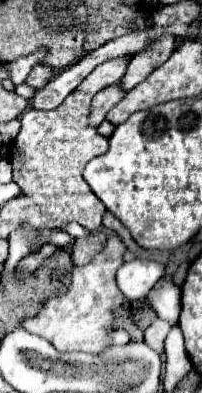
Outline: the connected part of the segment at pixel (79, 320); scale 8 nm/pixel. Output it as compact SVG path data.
M112 234L108 236L108 242L104 250L86 266L74 266L72 272L72 284L68 292L64 292L58 298L50 298L36 318L26 318L24 328L28 332L34 332L46 340L50 340L60 352L92 352L100 354L104 348L110 346L108 334L114 330L116 318L114 308L122 306L122 292L116 284L116 270L122 264L122 254L126 252L124 242Z

